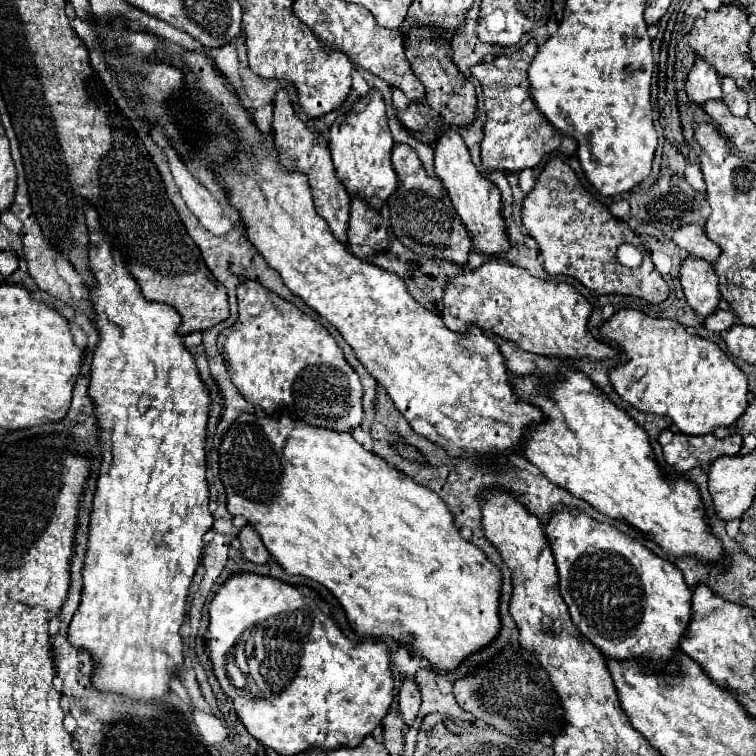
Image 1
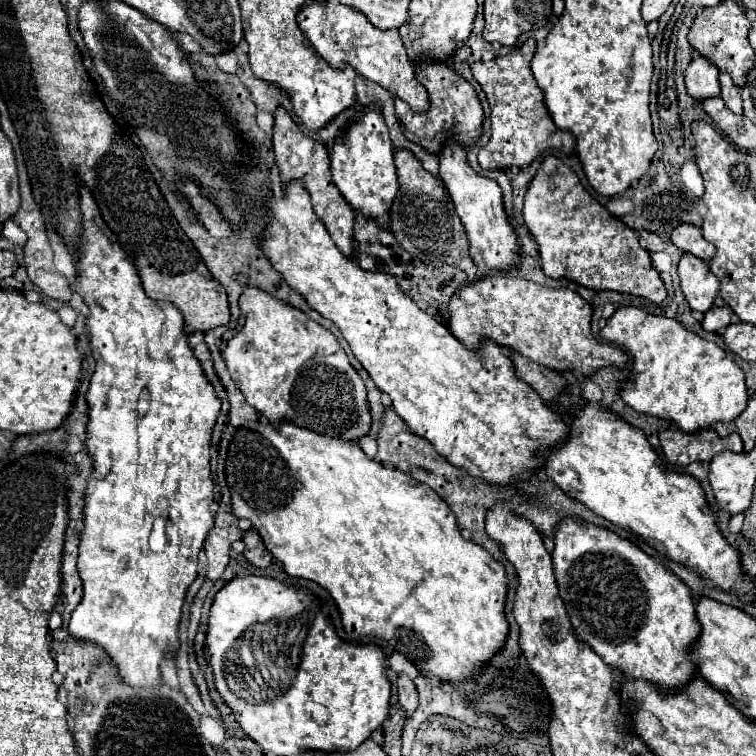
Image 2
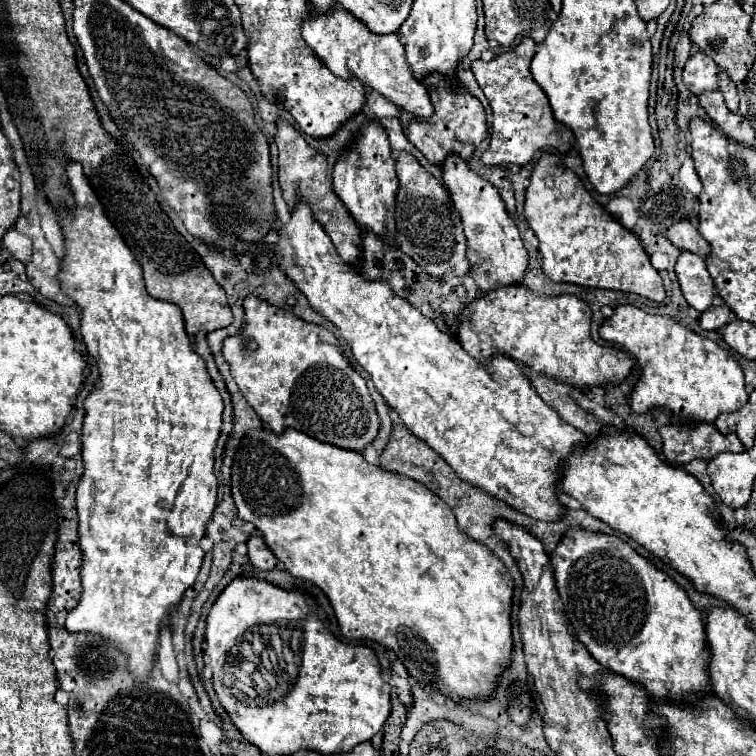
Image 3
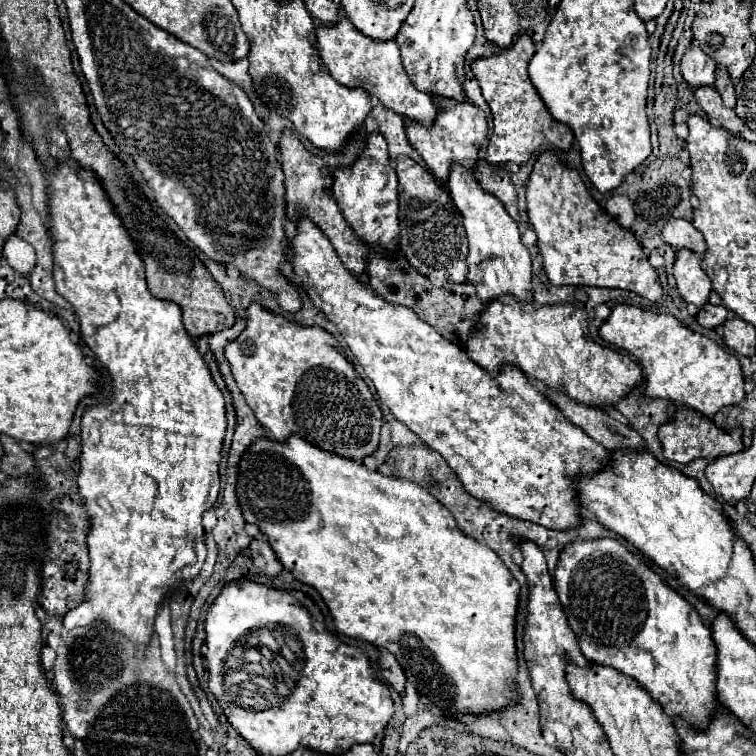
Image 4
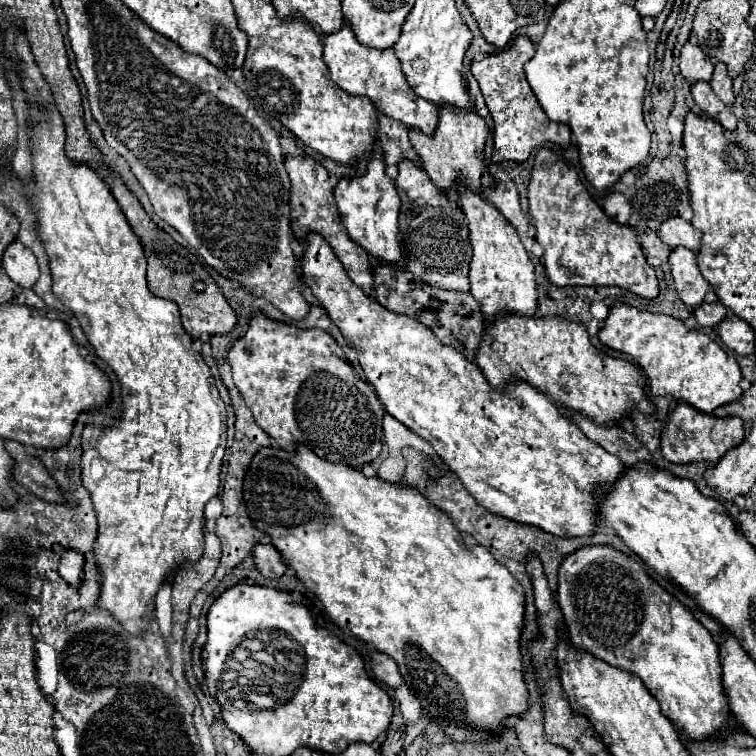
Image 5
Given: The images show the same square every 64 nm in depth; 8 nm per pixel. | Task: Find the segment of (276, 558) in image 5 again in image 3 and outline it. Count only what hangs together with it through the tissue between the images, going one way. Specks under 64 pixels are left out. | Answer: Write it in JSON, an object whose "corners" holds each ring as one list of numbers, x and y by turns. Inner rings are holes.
{"corners":[[252,536,248,540,248,558,258,570,274,570,278,560,272,550,266,546,262,536]]}

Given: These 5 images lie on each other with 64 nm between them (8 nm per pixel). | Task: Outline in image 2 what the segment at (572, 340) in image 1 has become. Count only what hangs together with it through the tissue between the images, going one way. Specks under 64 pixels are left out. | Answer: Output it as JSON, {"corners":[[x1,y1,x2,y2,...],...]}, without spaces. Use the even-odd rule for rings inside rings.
{"corners":[[496,272,460,288,450,300,450,332,468,348,480,348,482,340,492,340,502,348,514,350,538,366,558,372,578,372,592,376,606,366,624,368,628,354,616,346,598,344,590,332,592,306,568,288,550,290,532,284,516,274]]}

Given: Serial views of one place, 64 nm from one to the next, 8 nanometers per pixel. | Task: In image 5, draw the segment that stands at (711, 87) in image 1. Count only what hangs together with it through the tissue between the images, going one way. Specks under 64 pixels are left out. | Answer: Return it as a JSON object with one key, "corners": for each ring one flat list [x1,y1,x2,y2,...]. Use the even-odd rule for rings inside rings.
{"corners":[[686,42,680,52,680,72,688,82,704,80,710,82,714,70,714,62,700,50,700,46]]}

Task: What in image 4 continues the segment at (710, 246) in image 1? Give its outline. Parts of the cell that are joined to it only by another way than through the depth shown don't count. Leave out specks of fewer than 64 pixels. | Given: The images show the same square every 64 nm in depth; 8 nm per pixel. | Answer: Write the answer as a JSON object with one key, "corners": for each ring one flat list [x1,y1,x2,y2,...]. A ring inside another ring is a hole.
{"corners":[[670,220,664,230,662,230,662,240,674,248,688,248,696,254,704,254,706,252,706,242,702,238,702,234,692,226,692,222,688,220]]}

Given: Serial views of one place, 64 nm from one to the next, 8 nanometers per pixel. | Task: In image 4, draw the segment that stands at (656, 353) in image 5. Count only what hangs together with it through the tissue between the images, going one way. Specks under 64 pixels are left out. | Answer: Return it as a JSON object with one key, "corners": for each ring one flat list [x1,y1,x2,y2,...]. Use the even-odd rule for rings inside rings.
{"corners":[[618,304,600,328,600,338,632,354,646,378,646,396,666,398,676,406,688,406,708,418,720,408,744,400,744,378,740,362,714,340,700,336,668,314,652,314,636,306]]}

